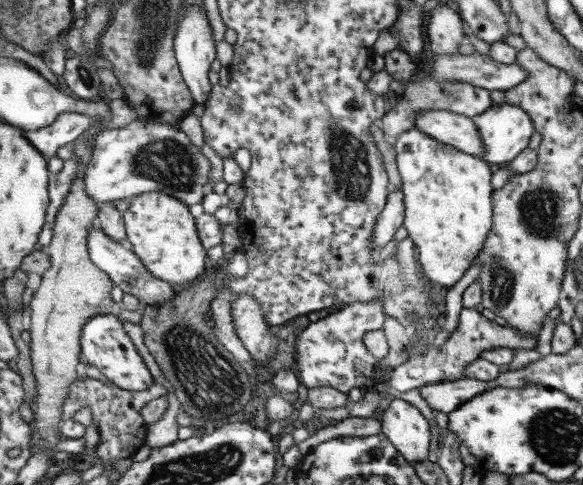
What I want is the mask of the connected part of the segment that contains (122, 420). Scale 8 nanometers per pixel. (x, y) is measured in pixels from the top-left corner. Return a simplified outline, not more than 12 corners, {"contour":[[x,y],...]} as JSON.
{"contour":[[76,379],[61,420],[91,410],[107,468],[148,442],[145,405],[167,394]]}

